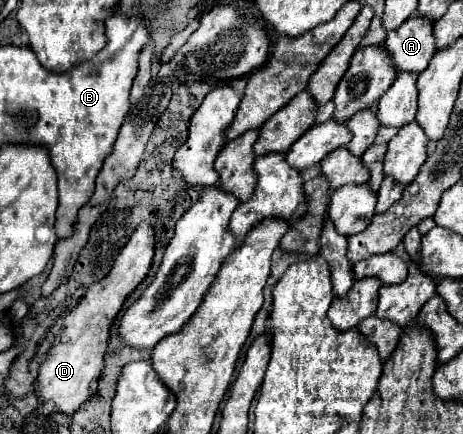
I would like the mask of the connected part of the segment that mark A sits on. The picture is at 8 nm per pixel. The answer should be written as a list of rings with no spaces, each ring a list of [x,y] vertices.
[[[410,16],[396,32],[388,32],[384,48],[396,70],[420,74],[436,52],[436,46],[432,46],[432,22]]]

